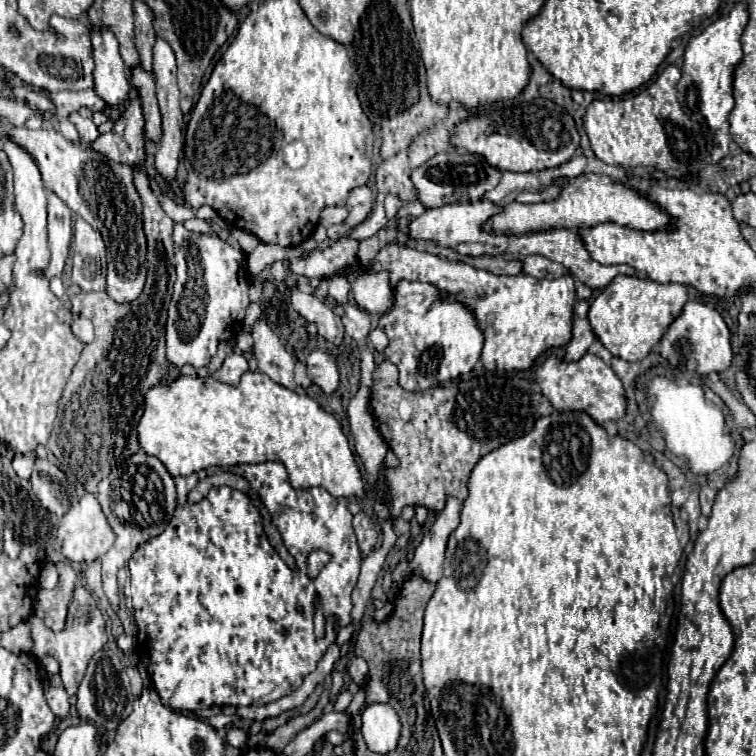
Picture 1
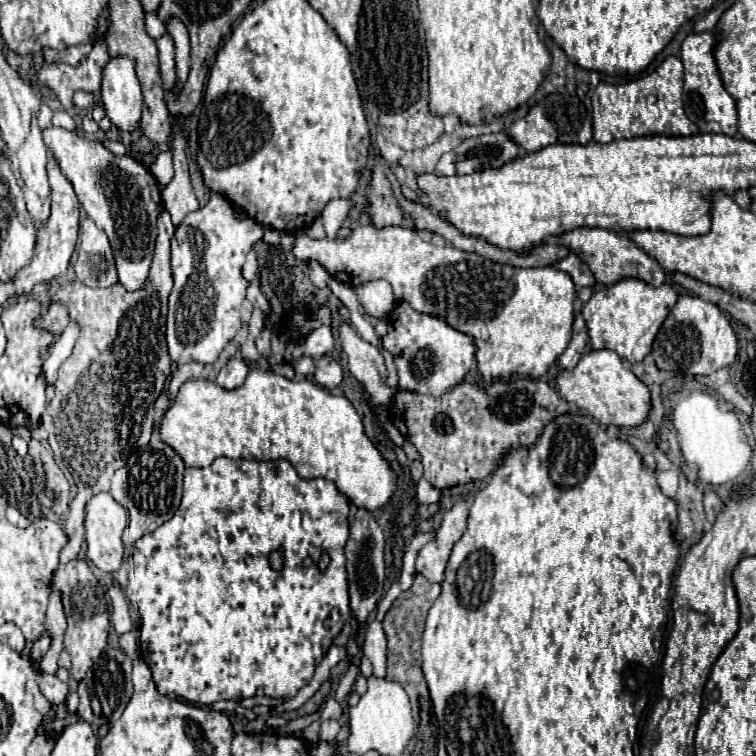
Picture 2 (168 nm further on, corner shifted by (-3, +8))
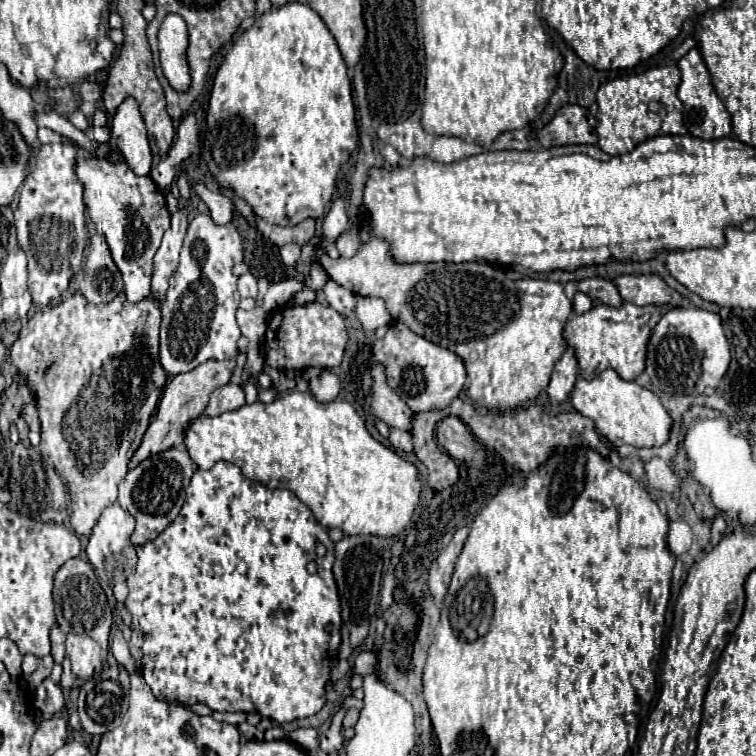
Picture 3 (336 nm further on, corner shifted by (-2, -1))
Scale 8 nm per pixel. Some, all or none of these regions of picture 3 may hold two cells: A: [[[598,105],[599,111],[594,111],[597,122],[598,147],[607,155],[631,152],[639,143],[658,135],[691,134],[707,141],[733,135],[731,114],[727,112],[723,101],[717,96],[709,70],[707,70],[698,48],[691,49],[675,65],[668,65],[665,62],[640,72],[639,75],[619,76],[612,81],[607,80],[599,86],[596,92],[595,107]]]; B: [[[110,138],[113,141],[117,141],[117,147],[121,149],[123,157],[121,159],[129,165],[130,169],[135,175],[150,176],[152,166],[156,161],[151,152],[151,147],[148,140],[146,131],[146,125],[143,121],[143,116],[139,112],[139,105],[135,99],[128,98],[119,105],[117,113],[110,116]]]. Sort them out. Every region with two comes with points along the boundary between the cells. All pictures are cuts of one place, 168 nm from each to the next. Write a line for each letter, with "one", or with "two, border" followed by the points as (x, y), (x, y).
A: two, border (676, 64), (680, 72), (680, 82), (676, 95), (682, 103), (683, 124), (688, 133)
B: one

